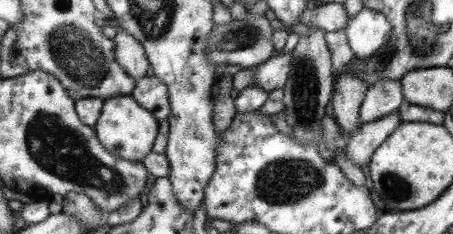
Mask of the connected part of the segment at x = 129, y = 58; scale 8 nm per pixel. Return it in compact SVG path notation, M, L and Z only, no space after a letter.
M118 31L115 35L116 61L133 79L141 79L147 75L150 63L147 60L143 45L139 44L126 31Z

